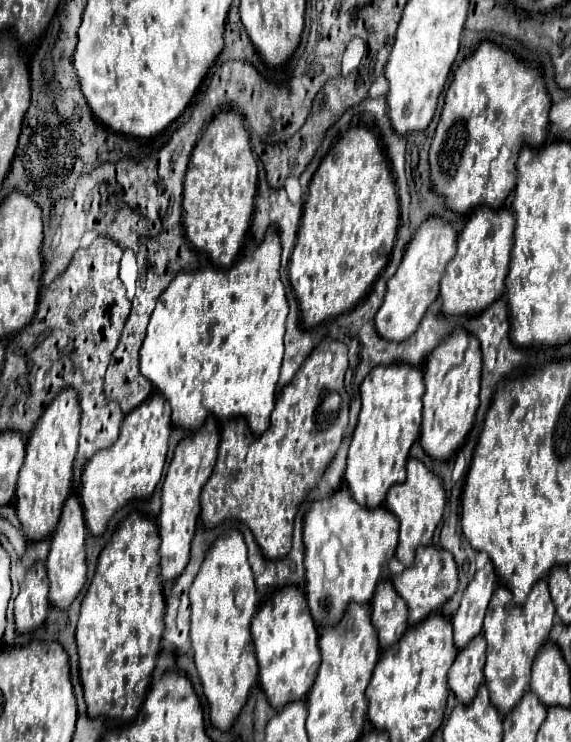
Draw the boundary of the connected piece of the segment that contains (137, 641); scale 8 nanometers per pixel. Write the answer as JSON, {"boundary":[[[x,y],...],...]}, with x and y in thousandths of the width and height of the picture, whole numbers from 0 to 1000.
{"boundary":[[[229,691],[198,718],[194,729],[180,737],[170,753],[166,778],[145,805],[142,829],[135,837],[135,877],[138,907],[149,929],[149,947],[156,964],[180,964],[191,969],[236,969],[243,953],[254,945],[271,888],[278,880],[278,864],[285,853],[285,821],[289,805],[278,786],[278,718],[268,699],[243,691]]]}

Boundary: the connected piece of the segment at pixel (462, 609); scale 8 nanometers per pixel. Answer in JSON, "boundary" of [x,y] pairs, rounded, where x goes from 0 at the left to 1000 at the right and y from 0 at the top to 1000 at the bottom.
{"boundary":[[[860,759],[832,772],[821,788],[811,796],[807,815],[793,829],[793,850],[797,850],[797,869],[811,875],[832,856],[842,853],[846,832],[856,815],[856,807],[870,791],[870,770]]]}

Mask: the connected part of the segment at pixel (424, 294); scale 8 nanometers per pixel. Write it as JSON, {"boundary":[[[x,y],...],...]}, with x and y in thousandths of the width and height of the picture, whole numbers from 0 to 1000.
{"boundary":[[[751,290],[748,298],[727,311],[723,322],[716,325],[706,349],[692,365],[692,371],[678,381],[678,395],[667,416],[657,425],[660,449],[681,460],[706,460],[730,443],[734,433],[741,430],[751,411],[769,398],[769,379],[779,368],[783,354],[797,346],[800,336],[800,314],[776,292]]]}

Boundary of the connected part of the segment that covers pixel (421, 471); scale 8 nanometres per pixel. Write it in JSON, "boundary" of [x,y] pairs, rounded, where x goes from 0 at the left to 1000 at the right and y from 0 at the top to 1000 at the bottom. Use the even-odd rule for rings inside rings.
{"boundary":[[[716,619],[713,621],[713,646],[706,651],[695,651],[681,659],[678,670],[674,670],[674,681],[678,686],[685,686],[685,691],[699,699],[702,713],[699,713],[699,735],[692,743],[692,751],[709,761],[723,761],[723,748],[727,740],[737,735],[755,735],[755,724],[762,710],[769,708],[776,689],[779,689],[779,678],[783,678],[783,664],[776,656],[776,648],[769,640],[762,640],[744,624],[737,624],[734,619]]]}

